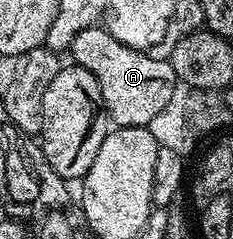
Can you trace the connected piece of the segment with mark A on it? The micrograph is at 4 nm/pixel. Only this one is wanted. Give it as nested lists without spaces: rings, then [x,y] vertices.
[[[103,27],[83,29],[73,39],[69,56],[74,64],[87,69],[97,79],[97,87],[101,87],[103,108],[107,116],[116,126],[142,125],[150,126],[153,115],[169,103],[173,91],[177,87],[177,78],[170,60],[151,57],[150,52],[140,48],[134,49],[107,32]]]

